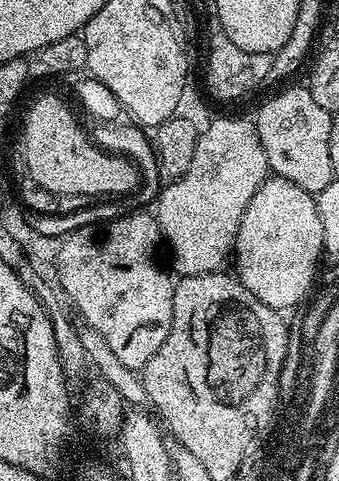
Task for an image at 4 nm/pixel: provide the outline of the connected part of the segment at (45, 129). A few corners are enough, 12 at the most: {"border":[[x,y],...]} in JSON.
{"border":[[57,95],[25,119],[28,178],[125,195],[139,172],[102,151]]}

